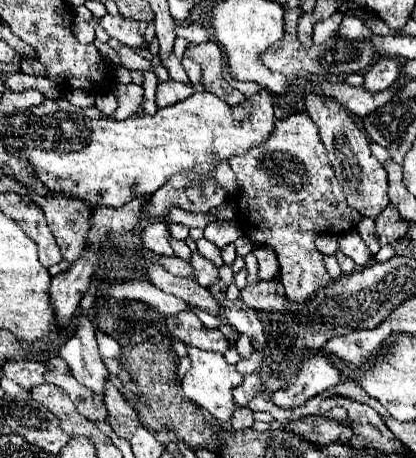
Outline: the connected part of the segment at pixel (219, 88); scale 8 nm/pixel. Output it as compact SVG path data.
M191 43L184 54L185 57L193 59L201 67L201 83L209 93L215 93L219 99L229 105L237 105L245 101L245 95L233 89L221 73L223 67L223 50L215 43Z

